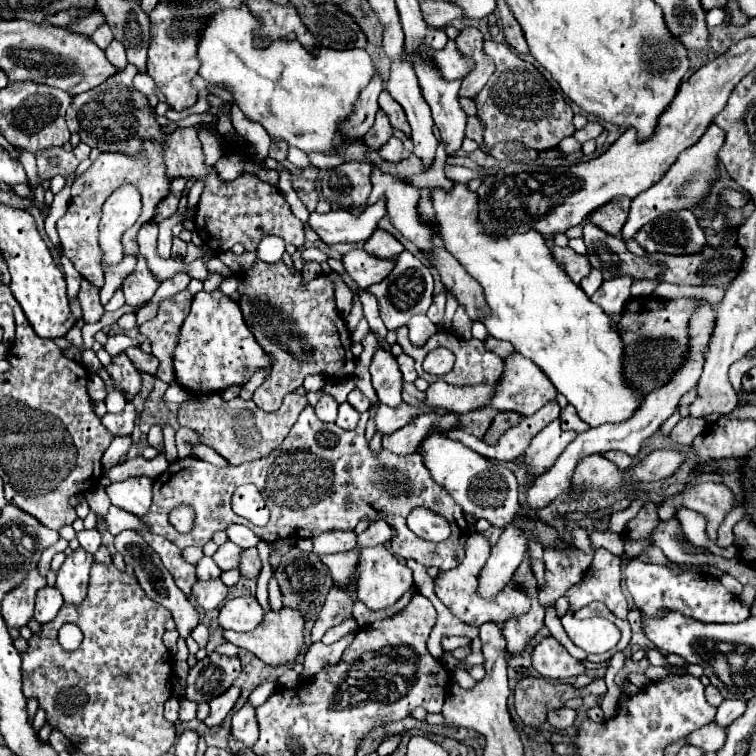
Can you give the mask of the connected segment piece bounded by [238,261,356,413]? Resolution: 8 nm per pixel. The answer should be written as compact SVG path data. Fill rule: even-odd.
M256 261L248 271L240 275L240 309L248 329L254 333L260 347L272 359L272 373L266 383L262 383L252 401L264 411L276 411L284 397L298 387L302 387L306 375L324 375L326 379L352 379L356 357L350 351L352 339L346 329L342 315L336 309L334 301L334 283L326 275L318 275L310 283L302 283L302 273L278 263ZM264 309L274 309L278 317L274 323L286 323L286 335L278 339L268 339L268 323L264 323ZM290 331L298 331L300 337L292 337ZM284 343L284 345L282 345Z

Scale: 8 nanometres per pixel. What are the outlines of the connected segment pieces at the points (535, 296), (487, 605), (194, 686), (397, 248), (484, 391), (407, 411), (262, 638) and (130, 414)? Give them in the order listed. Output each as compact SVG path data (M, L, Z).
M456 183L450 193L432 189L432 201L446 249L484 289L492 309L492 317L484 319L488 333L510 341L520 355L534 361L590 427L630 419L644 395L624 383L620 333L612 319L552 259L546 239L536 231L500 239L488 237L480 229L476 193L468 191L468 185Z
M470 533L470 539L467 539L465 543L464 561L456 569L440 572L434 578L434 590L440 601L460 621L474 625L474 627L480 627L484 623L496 623L500 629L504 629L504 621L508 621L508 617L520 617L520 615L524 615L524 611L528 611L528 595L524 595L524 591L520 591L516 587L516 583L510 581L494 601L486 601L486 599L478 597L478 575L488 559L488 555L490 555L488 537L480 535L480 533Z
M220 655L216 661L206 657L198 661L196 667L190 669L184 697L196 703L210 701L228 691L228 687L234 685L240 673L242 673L242 663L238 657Z
M376 229L376 235L372 235L372 239L368 239L364 243L364 251L378 259L396 259L396 255L400 255L404 251L404 247L388 231Z
M436 381L426 389L426 409L448 409L454 413L470 413L480 407L490 405L496 393L496 385L480 383L472 387L454 387L446 381Z
M402 403L402 407L398 407L398 409L378 405L376 407L376 431L382 431L382 433L396 431L396 429L408 425L414 417L416 417L416 407L412 407L408 403Z
M282 607L280 611L266 613L264 621L254 631L248 631L248 633L222 631L222 637L228 643L238 645L238 647L254 653L258 659L262 659L268 665L292 665L296 655L302 649L302 639L304 639L302 631L304 631L304 617L302 617L302 613L294 611L294 609L288 609L288 607Z
M132 403L126 405L126 409L118 415L104 415L102 425L114 435L114 437L128 437L132 435L134 429L134 419L136 419L136 409Z

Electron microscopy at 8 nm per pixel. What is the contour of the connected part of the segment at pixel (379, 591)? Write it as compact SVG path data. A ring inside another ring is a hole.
M384 545L364 547L360 549L358 555L356 585L358 585L358 599L370 611L388 609L412 587L412 571L404 563L400 563Z

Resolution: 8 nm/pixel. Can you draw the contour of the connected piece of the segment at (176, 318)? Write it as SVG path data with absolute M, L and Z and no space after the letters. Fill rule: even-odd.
M180 291L174 297L164 299L158 307L156 317L140 325L140 333L152 343L152 355L160 361L154 377L158 377L164 383L174 381L172 353L178 343L180 327L184 323L184 309L190 309L188 291Z

